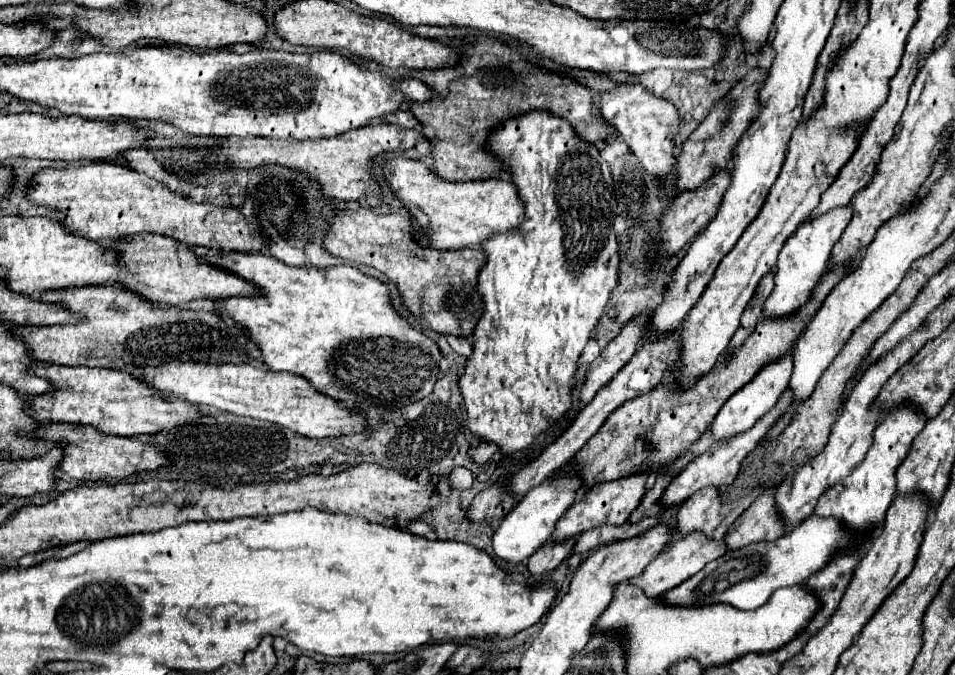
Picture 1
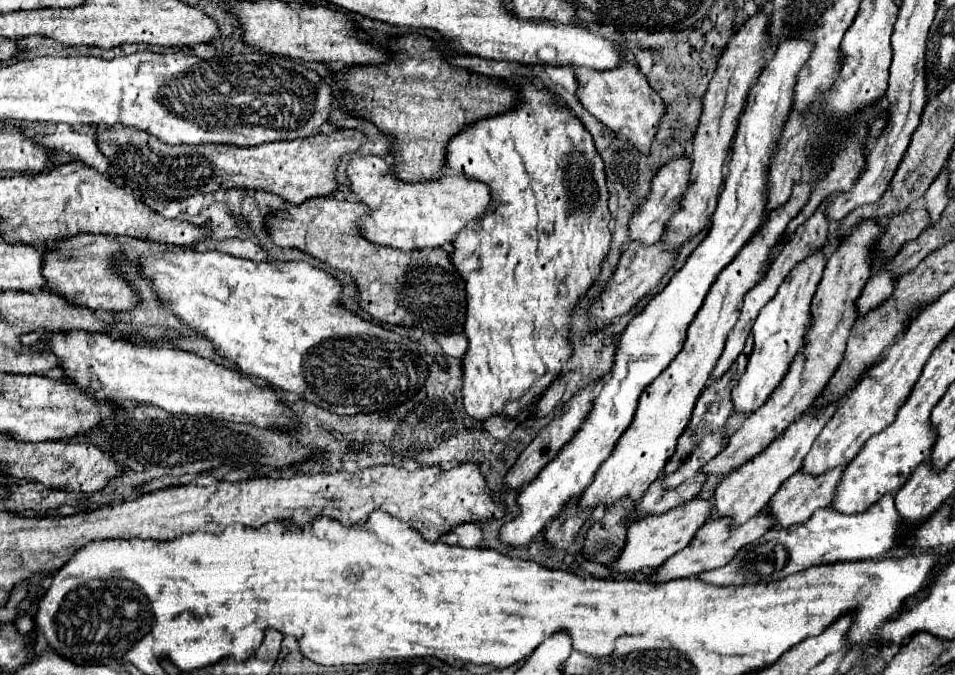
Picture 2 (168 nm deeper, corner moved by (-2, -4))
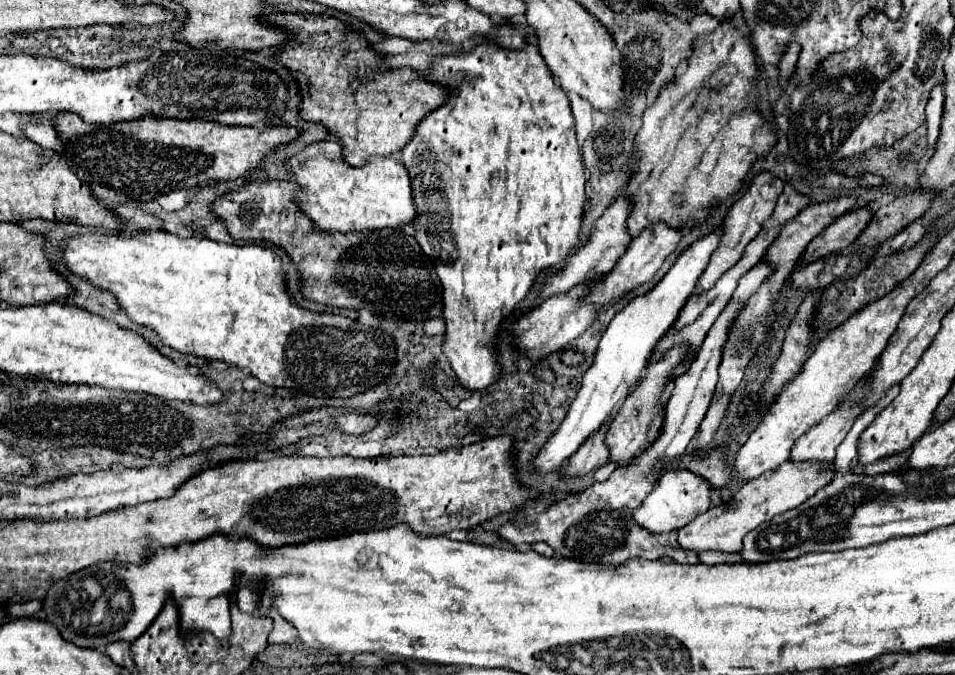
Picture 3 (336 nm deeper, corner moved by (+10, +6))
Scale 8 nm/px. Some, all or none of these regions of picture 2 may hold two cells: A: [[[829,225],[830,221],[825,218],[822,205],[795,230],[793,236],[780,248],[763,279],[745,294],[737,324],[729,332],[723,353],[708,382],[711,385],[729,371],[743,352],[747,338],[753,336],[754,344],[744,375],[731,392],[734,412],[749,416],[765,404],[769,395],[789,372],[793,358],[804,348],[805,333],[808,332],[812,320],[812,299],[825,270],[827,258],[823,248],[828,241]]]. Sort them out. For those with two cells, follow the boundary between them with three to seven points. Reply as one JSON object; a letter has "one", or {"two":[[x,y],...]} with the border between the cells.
{"A":{"two":[[822,249],[805,257],[781,282],[773,296],[758,311],[751,327],[751,335]]}}

